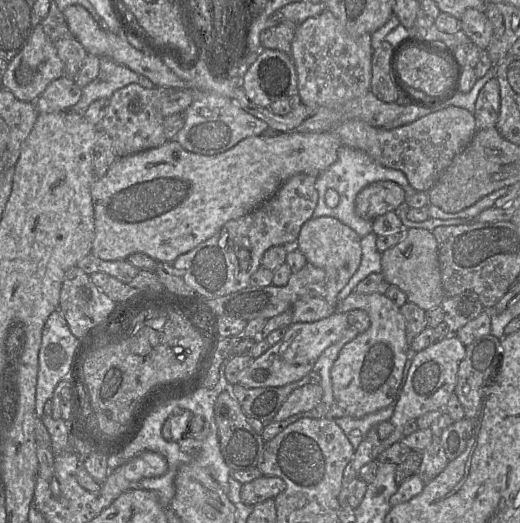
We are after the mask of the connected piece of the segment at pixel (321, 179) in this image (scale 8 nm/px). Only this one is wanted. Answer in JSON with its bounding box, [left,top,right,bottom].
[311,145,418,238]

